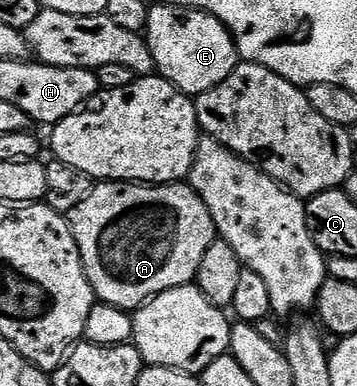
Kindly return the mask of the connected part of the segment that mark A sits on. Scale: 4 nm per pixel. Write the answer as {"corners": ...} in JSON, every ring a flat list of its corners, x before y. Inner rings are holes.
{"corners":[[122,181,96,182,92,186,89,197,85,197,85,201,81,201,81,205,77,205,77,209,73,209,69,213,69,222,73,237,77,241,77,249,87,274,87,280,95,291,96,300,101,303,108,303,111,307,119,307,128,313,134,312,144,303,151,302,159,295,167,294,168,291,178,291,181,287,194,284,195,275,199,272,199,266,201,265,201,257,205,257,205,251,209,249,209,245,213,245,217,241,215,222,205,205,205,201,201,201,201,197,196,191,183,181,162,185,128,185]]}

